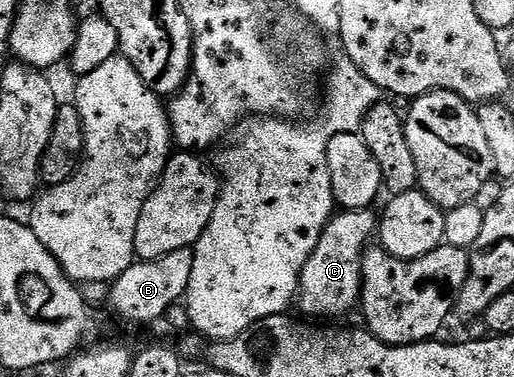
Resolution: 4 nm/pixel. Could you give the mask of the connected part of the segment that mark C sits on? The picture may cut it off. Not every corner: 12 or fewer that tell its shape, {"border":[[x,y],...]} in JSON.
{"border":[[339,210],[300,273],[296,307],[338,321],[359,306],[373,210]]}

